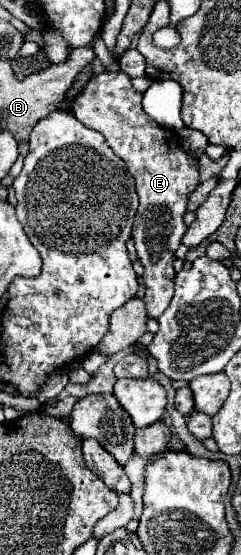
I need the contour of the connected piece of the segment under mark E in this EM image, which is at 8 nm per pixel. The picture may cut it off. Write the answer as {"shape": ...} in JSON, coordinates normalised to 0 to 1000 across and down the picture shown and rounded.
{"shape":[[[432,128],[390,135],[357,160],[315,175],[307,211],[357,229],[432,243],[448,265],[523,294],[564,326],[581,369],[556,391],[548,431],[568,463],[598,477],[598,546],[614,568],[656,575],[714,539],[730,495],[714,474],[730,467],[722,456],[747,441],[747,431],[780,413],[755,395],[772,384],[780,355],[830,333],[822,290],[763,272],[730,236],[664,229],[622,207],[598,204],[589,168],[556,164],[539,139],[506,128]]]}

